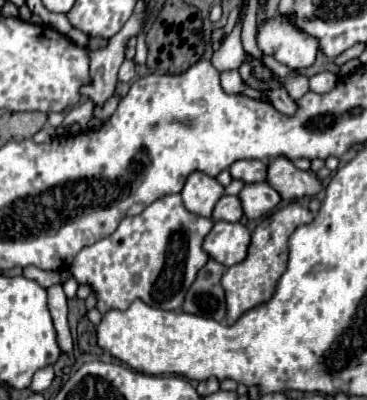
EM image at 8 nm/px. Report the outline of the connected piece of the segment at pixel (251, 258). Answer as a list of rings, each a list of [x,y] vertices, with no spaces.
[[[292,202],[292,204],[284,206],[282,210],[274,212],[272,216],[264,218],[258,224],[258,228],[252,234],[252,242],[250,242],[246,260],[230,266],[222,276],[222,286],[226,290],[226,320],[228,320],[228,324],[234,324],[244,312],[268,302],[274,296],[278,278],[284,274],[286,262],[288,262],[288,238],[298,226],[310,224],[312,220],[314,220],[314,214],[306,206]]]

